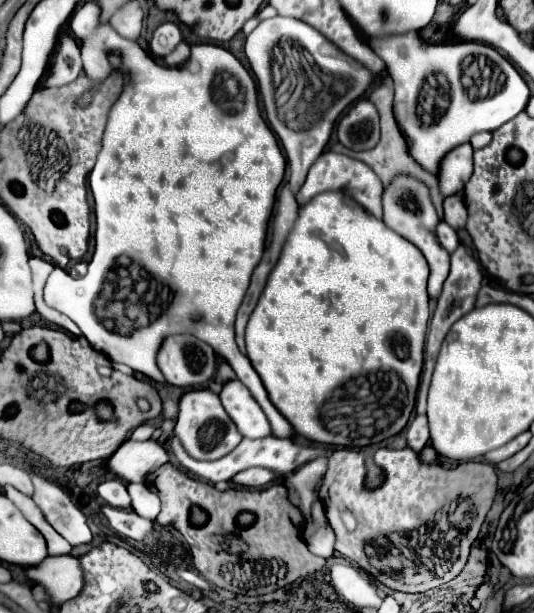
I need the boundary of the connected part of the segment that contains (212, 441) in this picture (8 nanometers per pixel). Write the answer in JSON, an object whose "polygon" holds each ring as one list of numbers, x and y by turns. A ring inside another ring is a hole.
{"polygon":[[191,390,183,394,179,402,179,420,175,424,175,436,181,440,187,454,195,460,219,460,243,440,233,420,223,410,219,396,211,390]]}

